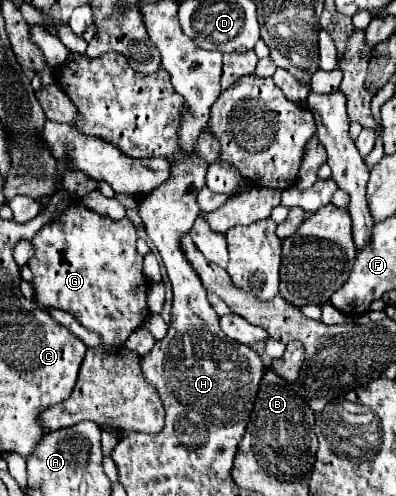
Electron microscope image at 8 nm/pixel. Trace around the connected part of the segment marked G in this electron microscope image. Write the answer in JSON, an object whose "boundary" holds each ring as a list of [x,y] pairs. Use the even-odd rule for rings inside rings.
{"boundary":[[[71,202],[55,220],[47,222],[35,236],[35,256],[29,260],[29,268],[33,272],[35,300],[41,308],[59,308],[75,316],[87,330],[101,336],[105,346],[125,346],[127,338],[143,326],[149,316],[147,308],[147,278],[143,276],[143,256],[139,256],[137,248],[137,232],[129,218],[119,222],[89,210],[83,202]]]}

